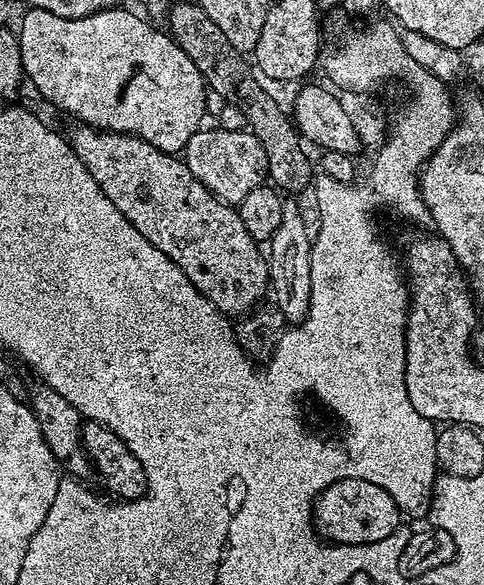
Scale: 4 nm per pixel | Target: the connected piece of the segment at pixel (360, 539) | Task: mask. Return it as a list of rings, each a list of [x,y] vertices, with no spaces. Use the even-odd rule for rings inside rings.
[[[345,478],[333,482],[325,491],[319,493],[313,505],[313,523],[315,531],[320,537],[329,538],[333,544],[367,544],[381,542],[383,538],[388,538],[401,527],[401,509],[397,506],[397,502],[393,502],[393,498],[389,498],[389,494],[385,494],[385,490],[381,490],[381,486],[377,486],[368,480],[361,478]]]

